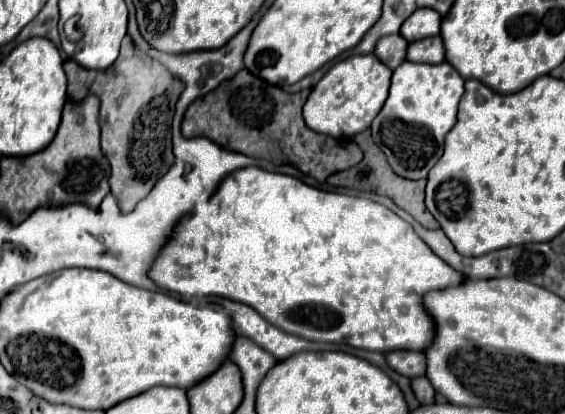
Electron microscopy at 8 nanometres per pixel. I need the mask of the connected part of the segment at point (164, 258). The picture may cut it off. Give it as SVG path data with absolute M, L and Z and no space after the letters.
M247 167L235 171L227 181L219 185L215 195L211 197L207 205L207 215L205 217L185 217L183 223L175 227L175 233L171 241L165 245L165 249L159 253L155 259L149 277L161 285L163 289L175 291L179 295L219 295L227 297L233 301L243 301L251 305L257 313L263 313L271 325L279 325L285 333L295 333L297 337L305 337L309 341L323 341L323 343L345 343L357 349L367 349L367 351L379 351L379 353L389 353L389 351L427 351L433 345L435 339L435 319L427 313L423 305L423 295L433 291L433 289L447 289L447 287L457 287L459 283L465 281L461 273L451 269L441 257L431 253L429 245L413 231L409 223L405 223L399 215L395 215L391 209L371 201L368 197L351 196L343 193L331 193L331 191L321 191L315 187L305 185L303 181L281 175L281 173L269 173L259 167Z

